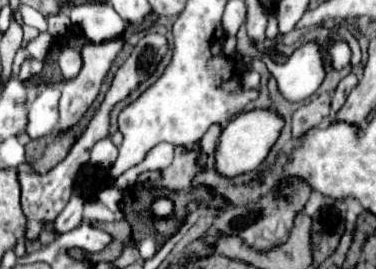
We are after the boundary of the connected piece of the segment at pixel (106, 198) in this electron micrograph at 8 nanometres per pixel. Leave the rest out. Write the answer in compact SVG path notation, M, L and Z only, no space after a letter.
M114 186L102 190L97 195L97 201L110 209L112 212L120 211L120 202L123 195Z

